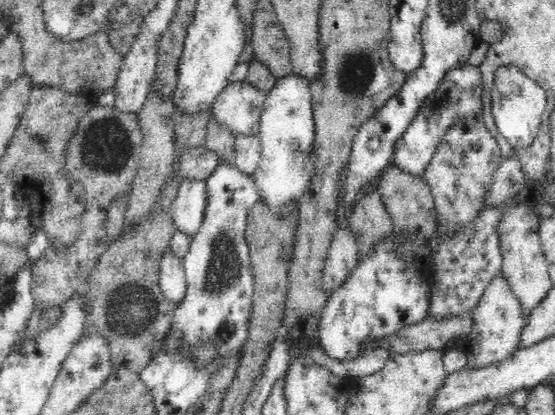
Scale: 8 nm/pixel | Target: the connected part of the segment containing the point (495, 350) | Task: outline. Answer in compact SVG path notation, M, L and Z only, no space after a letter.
M502 276L494 277L486 287L482 298L471 311L474 320L472 334L466 341L465 353L468 355L468 369L484 368L512 356L518 350L522 328L526 324L522 305L514 294L510 283Z

